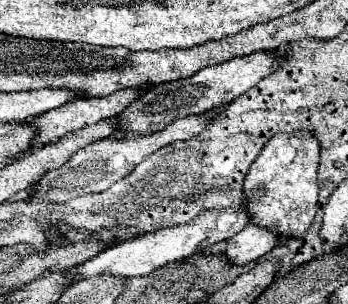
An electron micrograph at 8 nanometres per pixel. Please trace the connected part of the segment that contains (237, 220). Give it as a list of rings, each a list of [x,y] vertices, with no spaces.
[[[226,209],[226,211],[210,211],[198,219],[194,219],[194,223],[190,225],[178,225],[178,227],[170,227],[170,229],[160,229],[156,233],[148,233],[142,237],[134,237],[122,243],[116,243],[104,251],[100,251],[96,257],[88,259],[86,263],[80,263],[72,269],[68,269],[66,275],[66,283],[74,285],[80,283],[84,279],[92,279],[98,275],[114,275],[114,277],[142,277],[152,273],[154,269],[168,265],[172,261],[178,259],[186,259],[190,255],[196,255],[220,241],[230,239],[234,233],[238,233],[242,227],[248,225],[248,215],[246,209],[242,211],[234,211],[234,209]]]

